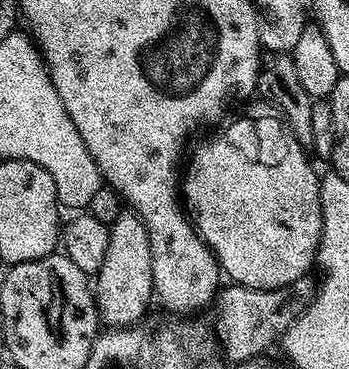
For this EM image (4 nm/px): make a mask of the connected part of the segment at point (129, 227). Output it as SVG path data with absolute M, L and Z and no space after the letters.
M130 209L120 210L119 216L109 224L109 230L111 232L109 249L105 249L105 261L101 261L101 269L97 272L97 278L93 283L95 301L100 320L108 328L130 327L144 318L147 306L153 303L153 265L149 253L149 233L139 214Z

